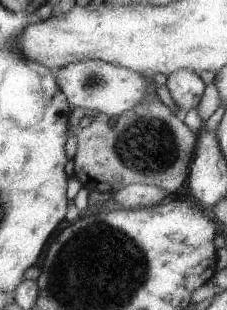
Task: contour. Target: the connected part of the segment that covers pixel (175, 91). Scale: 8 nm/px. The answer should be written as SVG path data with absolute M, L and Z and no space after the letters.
M190 70L171 72L164 84L167 87L171 100L182 112L181 114L197 106L201 94L203 94L203 88L205 88L199 74Z

